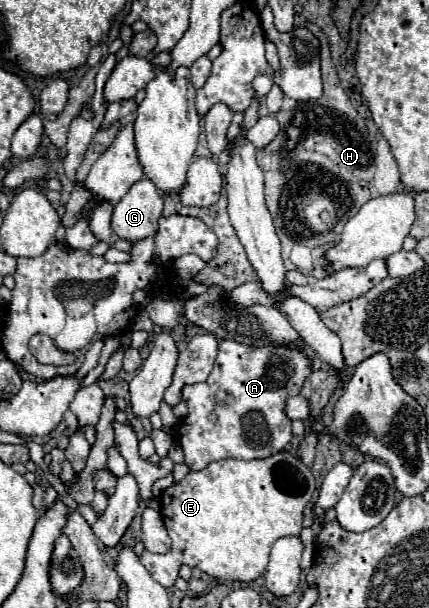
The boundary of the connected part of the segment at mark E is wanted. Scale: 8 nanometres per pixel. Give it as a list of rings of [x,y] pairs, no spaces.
[[[278,452],[264,460],[236,460],[226,458],[208,464],[200,472],[188,472],[188,476],[166,488],[160,496],[160,514],[164,518],[164,526],[172,538],[172,548],[166,554],[142,554],[142,564],[152,574],[156,582],[166,588],[172,588],[178,570],[182,564],[190,568],[200,568],[208,576],[228,580],[228,582],[252,582],[262,576],[268,566],[268,554],[272,544],[284,536],[300,536],[302,530],[302,514],[306,504],[312,500],[316,490],[314,474],[308,466],[302,464],[300,458]]]

